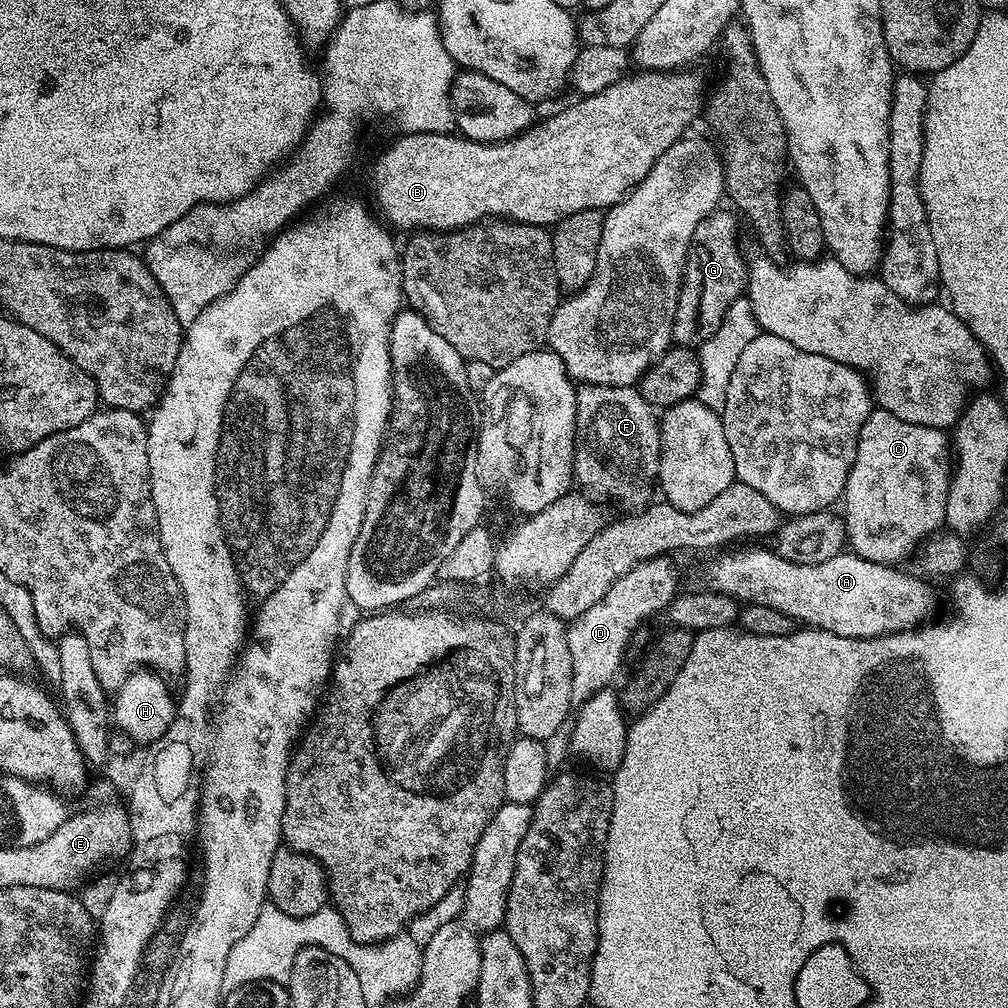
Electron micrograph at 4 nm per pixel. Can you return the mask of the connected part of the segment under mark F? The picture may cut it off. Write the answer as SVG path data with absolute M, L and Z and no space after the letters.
M580 384L576 389L576 453L572 455L572 474L575 483L580 484L579 491L583 495L591 498L596 502L605 502L609 500L612 504L617 504L623 511L628 514L636 514L648 507L653 499L652 488L657 487L658 477L660 475L660 426L658 423L657 413L651 404L646 402L646 398L642 398L639 387L625 386L622 388L609 388L606 384Z

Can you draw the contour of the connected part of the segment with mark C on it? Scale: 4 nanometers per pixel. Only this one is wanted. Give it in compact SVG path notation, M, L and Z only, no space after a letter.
M873 410L861 427L857 456L846 478L842 495L847 547L870 562L896 566L901 563L899 560L907 561L928 537L945 527L953 463L950 436L945 429L907 424L902 418L894 418L894 414Z

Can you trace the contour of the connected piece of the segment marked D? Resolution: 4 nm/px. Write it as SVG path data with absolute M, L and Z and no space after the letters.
M671 555L655 556L630 570L630 574L622 574L610 590L606 590L606 598L602 602L590 606L586 614L582 614L567 625L568 645L570 646L570 662L572 663L573 705L585 704L594 694L605 691L608 684L616 676L620 663L624 660L624 647L632 640L643 620L665 611L681 591L680 576L676 573L676 564Z

